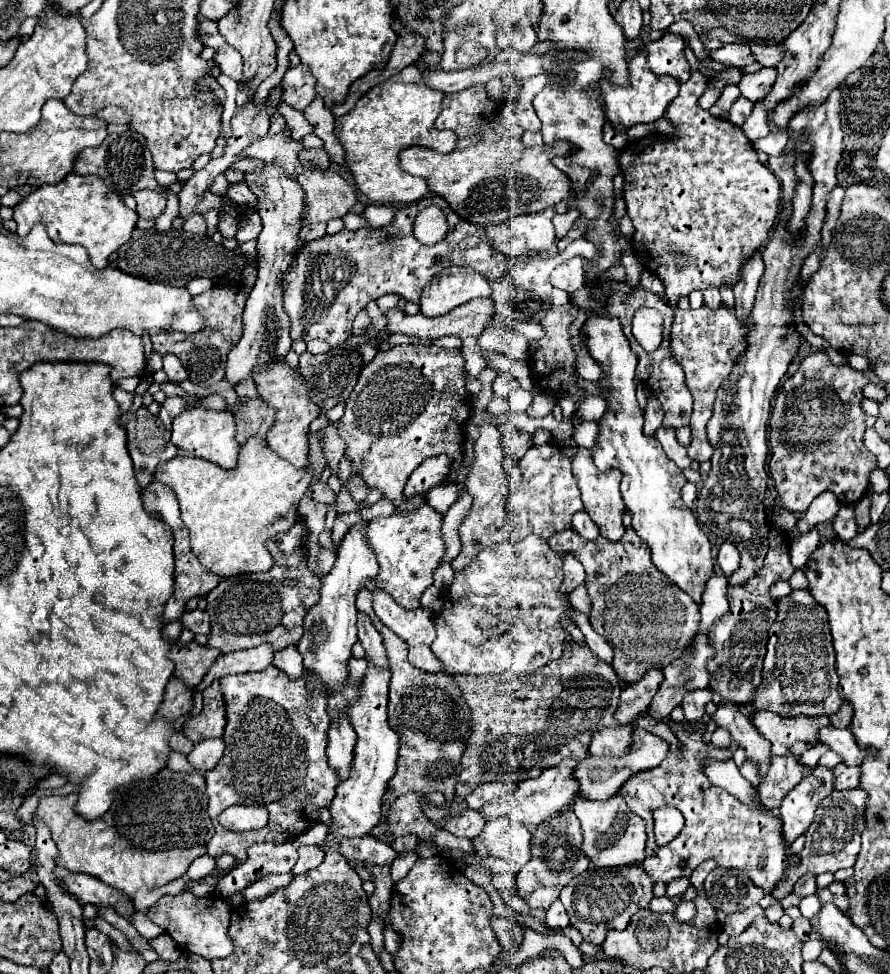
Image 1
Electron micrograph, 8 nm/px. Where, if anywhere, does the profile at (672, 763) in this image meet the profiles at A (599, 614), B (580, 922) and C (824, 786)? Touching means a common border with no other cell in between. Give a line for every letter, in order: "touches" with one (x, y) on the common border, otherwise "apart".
A: apart
B: touches (647, 873)
C: touches (781, 828)

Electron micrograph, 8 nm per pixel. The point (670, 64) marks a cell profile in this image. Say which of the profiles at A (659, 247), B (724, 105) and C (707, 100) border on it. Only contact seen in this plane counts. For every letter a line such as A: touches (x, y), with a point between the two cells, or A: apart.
A: touches (688, 65)
B: apart
C: apart

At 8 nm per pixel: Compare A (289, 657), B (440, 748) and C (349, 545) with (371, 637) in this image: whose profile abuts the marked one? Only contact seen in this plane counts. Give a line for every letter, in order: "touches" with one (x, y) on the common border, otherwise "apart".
A: apart
B: touches (379, 634)
C: touches (356, 626)

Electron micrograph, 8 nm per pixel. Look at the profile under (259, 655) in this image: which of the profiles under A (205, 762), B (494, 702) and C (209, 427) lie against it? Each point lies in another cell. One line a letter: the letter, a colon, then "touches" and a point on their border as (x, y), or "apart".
A: apart
B: apart
C: apart

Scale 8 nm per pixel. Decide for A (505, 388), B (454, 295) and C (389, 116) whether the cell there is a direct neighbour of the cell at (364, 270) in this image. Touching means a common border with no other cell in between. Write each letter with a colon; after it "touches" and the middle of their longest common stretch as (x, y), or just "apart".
A: apart
B: touches (451, 265)
C: touches (414, 202)

